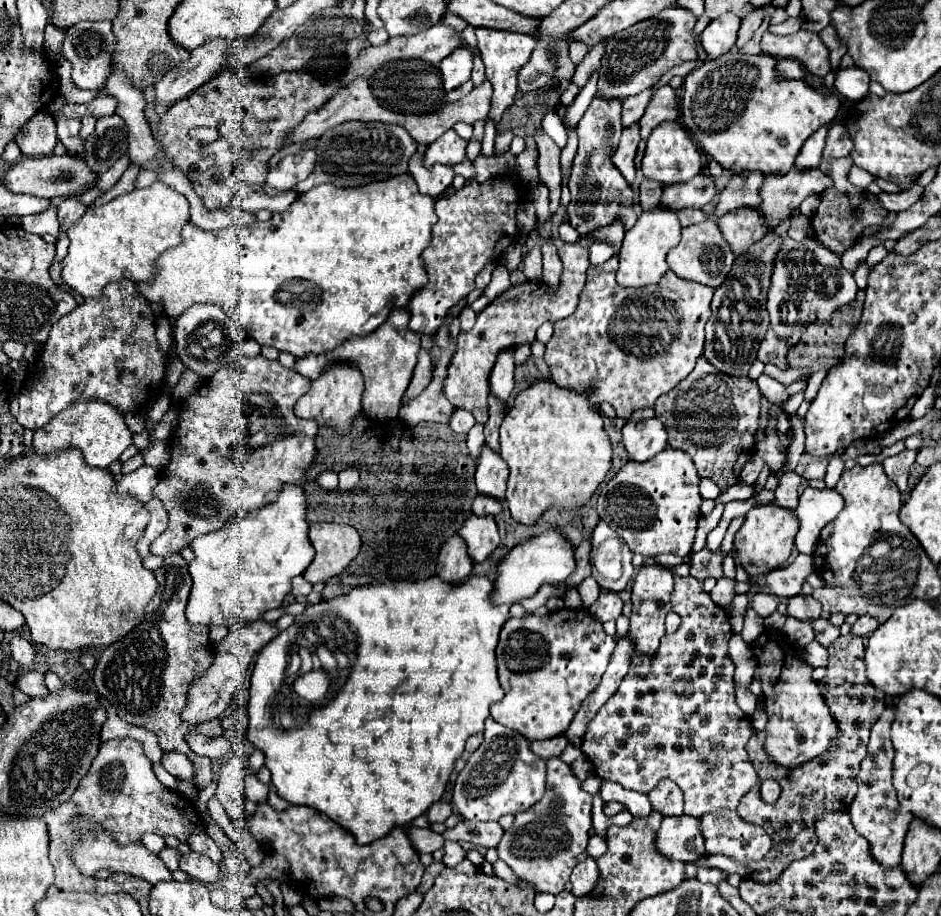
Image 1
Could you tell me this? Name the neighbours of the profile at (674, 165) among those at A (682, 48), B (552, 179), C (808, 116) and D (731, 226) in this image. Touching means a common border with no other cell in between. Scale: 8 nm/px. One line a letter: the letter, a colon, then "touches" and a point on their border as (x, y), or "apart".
A: apart
B: apart
C: touches (691, 137)
D: apart

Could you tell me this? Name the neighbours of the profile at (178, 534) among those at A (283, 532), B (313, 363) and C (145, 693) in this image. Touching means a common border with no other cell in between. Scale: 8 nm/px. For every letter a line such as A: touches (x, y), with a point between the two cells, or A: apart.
A: touches (247, 514)
B: touches (302, 375)
C: touches (171, 554)

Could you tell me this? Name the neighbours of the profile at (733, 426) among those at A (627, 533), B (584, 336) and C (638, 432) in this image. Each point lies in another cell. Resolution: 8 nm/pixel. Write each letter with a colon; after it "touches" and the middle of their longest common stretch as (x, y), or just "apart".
A: touches (690, 458)
B: touches (678, 383)
C: touches (664, 428)

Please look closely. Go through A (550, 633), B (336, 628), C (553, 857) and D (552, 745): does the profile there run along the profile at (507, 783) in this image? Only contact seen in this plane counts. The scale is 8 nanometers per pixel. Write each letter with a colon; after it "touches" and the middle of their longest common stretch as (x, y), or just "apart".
A: touches (509, 728)
B: touches (484, 723)
C: touches (542, 795)
D: touches (534, 753)

